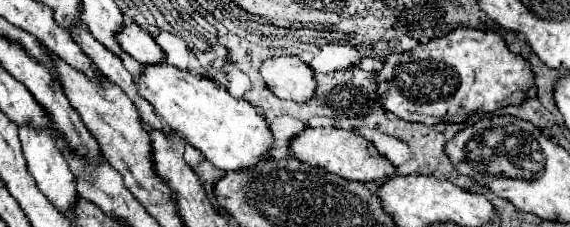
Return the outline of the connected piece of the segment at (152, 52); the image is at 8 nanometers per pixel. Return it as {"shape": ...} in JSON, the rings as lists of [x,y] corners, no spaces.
{"shape":[[[126,24],[124,30],[118,34],[118,42],[124,52],[128,52],[132,58],[136,58],[144,66],[154,66],[166,62],[166,56],[162,48],[156,44],[154,36],[140,28],[138,24]]]}

